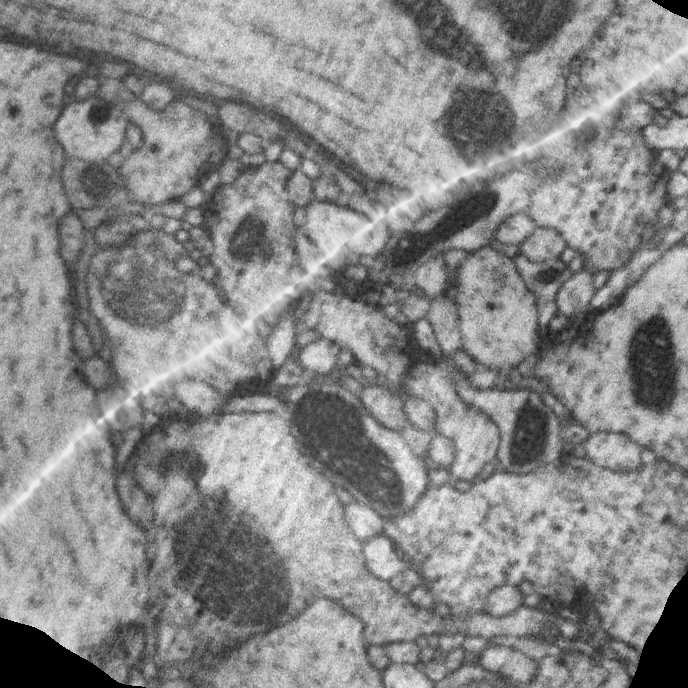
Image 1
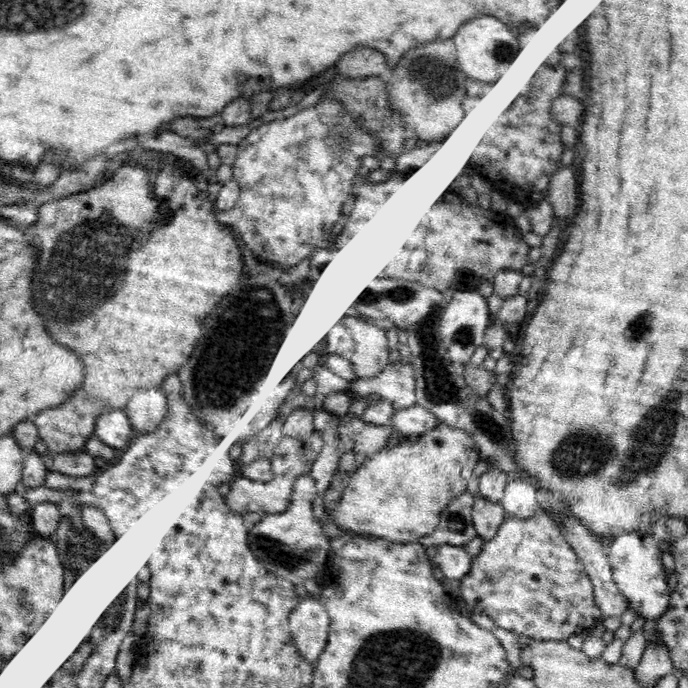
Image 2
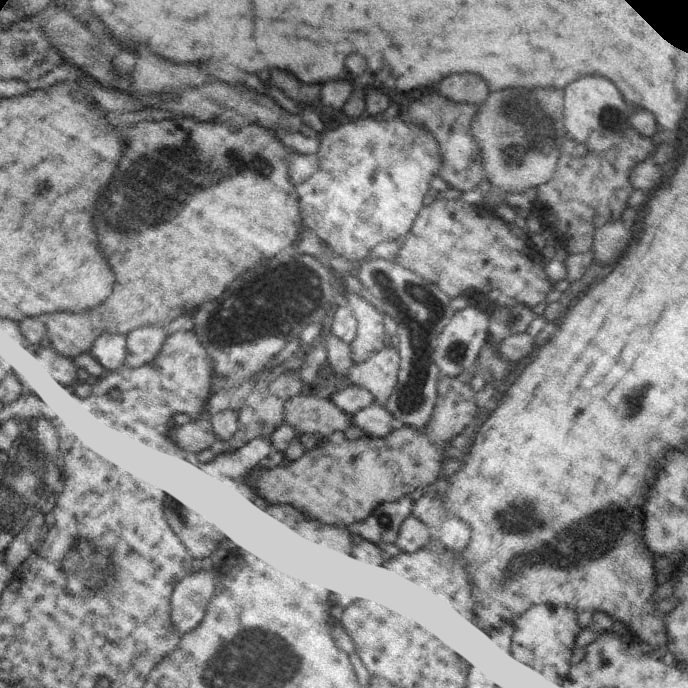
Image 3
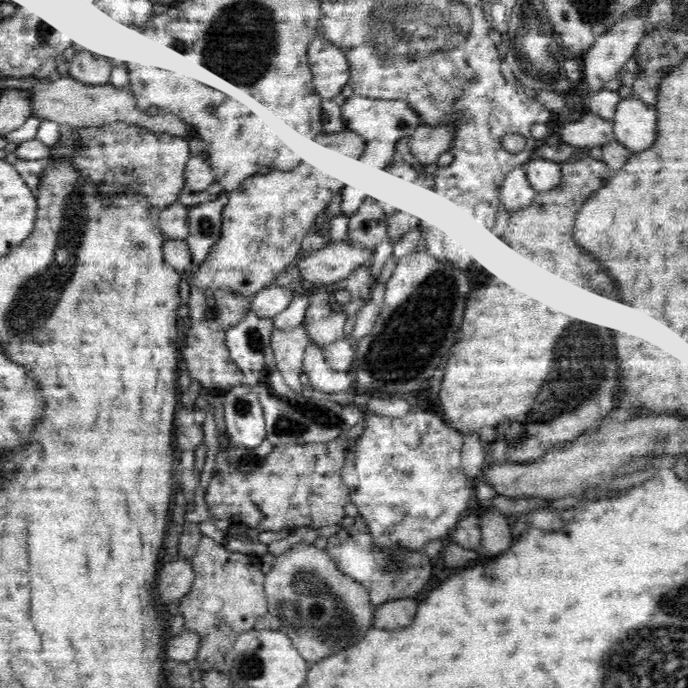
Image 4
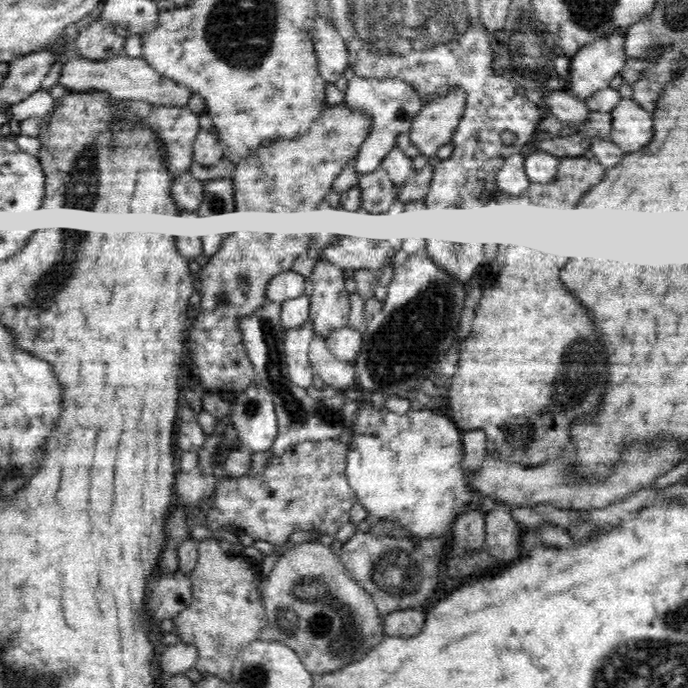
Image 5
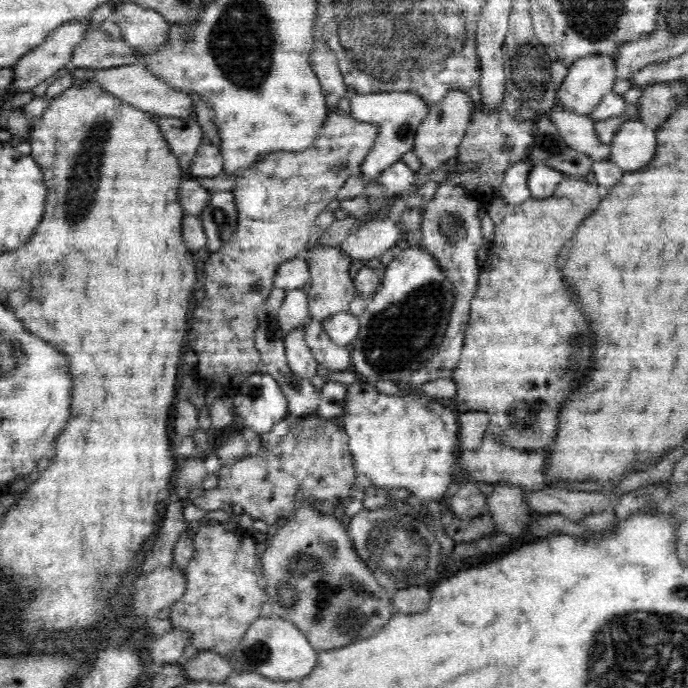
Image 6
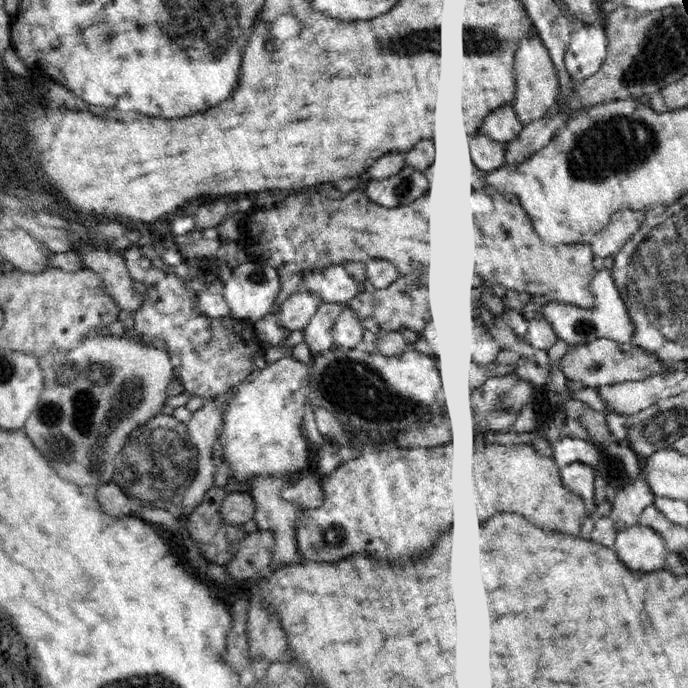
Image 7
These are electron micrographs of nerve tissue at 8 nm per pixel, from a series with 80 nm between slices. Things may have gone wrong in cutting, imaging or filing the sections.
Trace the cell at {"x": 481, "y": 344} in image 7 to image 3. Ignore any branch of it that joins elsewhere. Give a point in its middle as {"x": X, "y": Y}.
{"x": 305, "y": 412}

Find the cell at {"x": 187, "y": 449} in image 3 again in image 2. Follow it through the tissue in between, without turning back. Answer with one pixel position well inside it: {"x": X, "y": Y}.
{"x": 292, "y": 456}

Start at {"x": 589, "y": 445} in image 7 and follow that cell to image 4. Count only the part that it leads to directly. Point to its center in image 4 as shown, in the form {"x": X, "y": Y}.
{"x": 515, "y": 192}

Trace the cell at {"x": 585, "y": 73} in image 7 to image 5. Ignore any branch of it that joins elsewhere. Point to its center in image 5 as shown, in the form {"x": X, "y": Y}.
{"x": 139, "y": 13}

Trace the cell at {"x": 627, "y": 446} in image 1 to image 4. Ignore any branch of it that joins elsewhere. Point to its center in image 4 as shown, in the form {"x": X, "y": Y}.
{"x": 331, "y": 71}

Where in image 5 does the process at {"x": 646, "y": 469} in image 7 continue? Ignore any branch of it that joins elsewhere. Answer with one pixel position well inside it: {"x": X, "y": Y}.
{"x": 592, "y": 68}

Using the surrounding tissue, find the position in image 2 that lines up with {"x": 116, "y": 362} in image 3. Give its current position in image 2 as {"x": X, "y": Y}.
{"x": 121, "y": 442}

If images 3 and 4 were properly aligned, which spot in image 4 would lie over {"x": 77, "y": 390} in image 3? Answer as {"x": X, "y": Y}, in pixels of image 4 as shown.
{"x": 543, "y": 128}

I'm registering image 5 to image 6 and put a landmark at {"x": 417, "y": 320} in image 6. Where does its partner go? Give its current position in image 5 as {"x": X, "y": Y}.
{"x": 416, "y": 332}

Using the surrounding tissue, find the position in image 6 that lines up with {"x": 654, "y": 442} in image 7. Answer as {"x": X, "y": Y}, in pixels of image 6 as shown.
{"x": 541, "y": 95}

